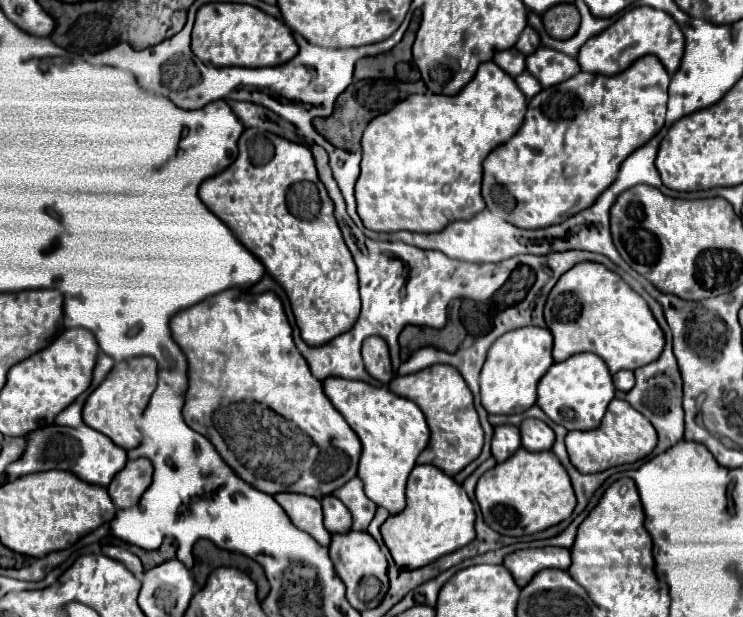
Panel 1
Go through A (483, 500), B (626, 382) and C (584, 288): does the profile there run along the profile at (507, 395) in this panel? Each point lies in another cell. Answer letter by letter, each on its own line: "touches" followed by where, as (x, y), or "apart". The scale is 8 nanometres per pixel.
A: apart
B: apart
C: touches (552, 344)

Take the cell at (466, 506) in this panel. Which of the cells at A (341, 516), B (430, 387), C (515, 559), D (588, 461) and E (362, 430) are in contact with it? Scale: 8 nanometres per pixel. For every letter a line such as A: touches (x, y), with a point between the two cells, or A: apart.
A: apart
B: touches (437, 468)
C: apart
D: apart
E: touches (404, 492)

